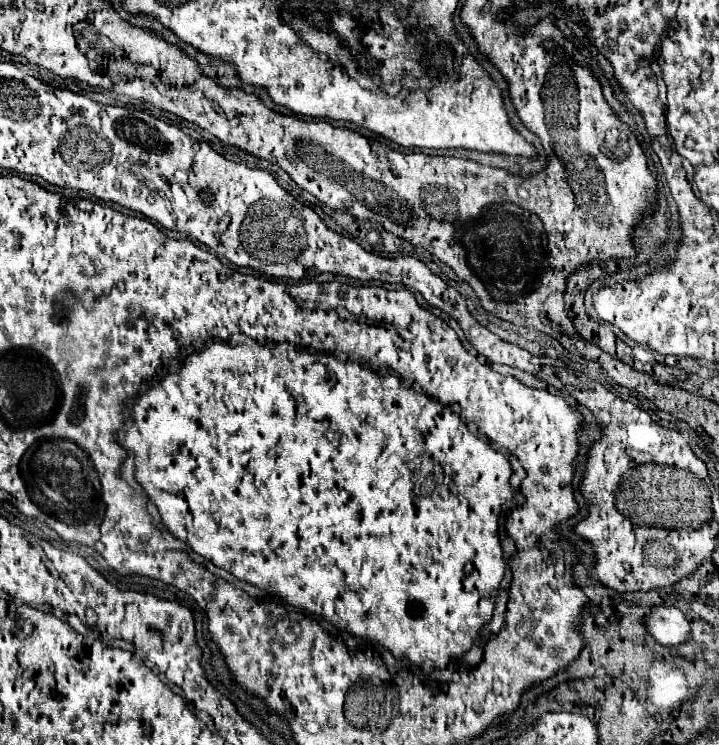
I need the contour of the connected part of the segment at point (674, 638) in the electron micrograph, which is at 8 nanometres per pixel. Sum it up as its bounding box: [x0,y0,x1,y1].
[643,606,689,646]

